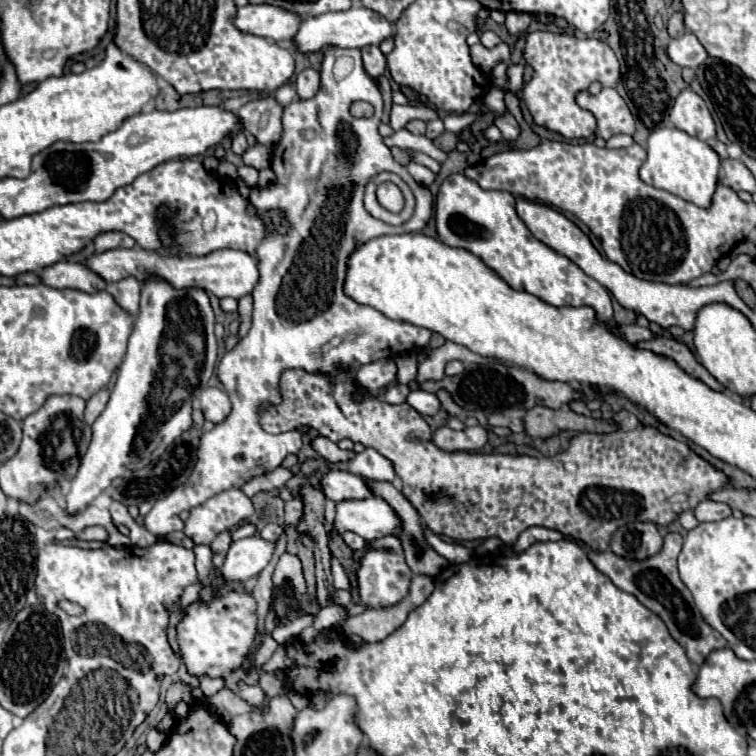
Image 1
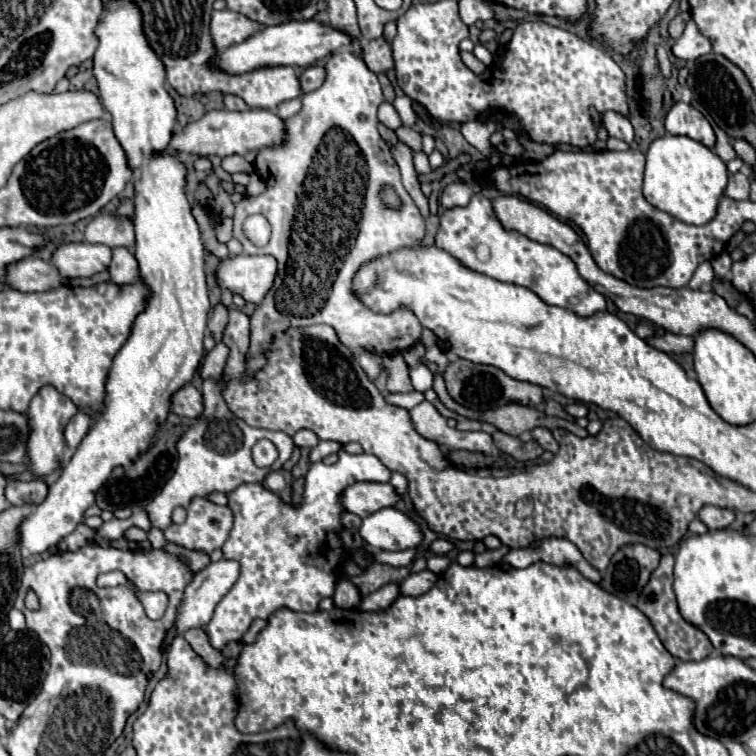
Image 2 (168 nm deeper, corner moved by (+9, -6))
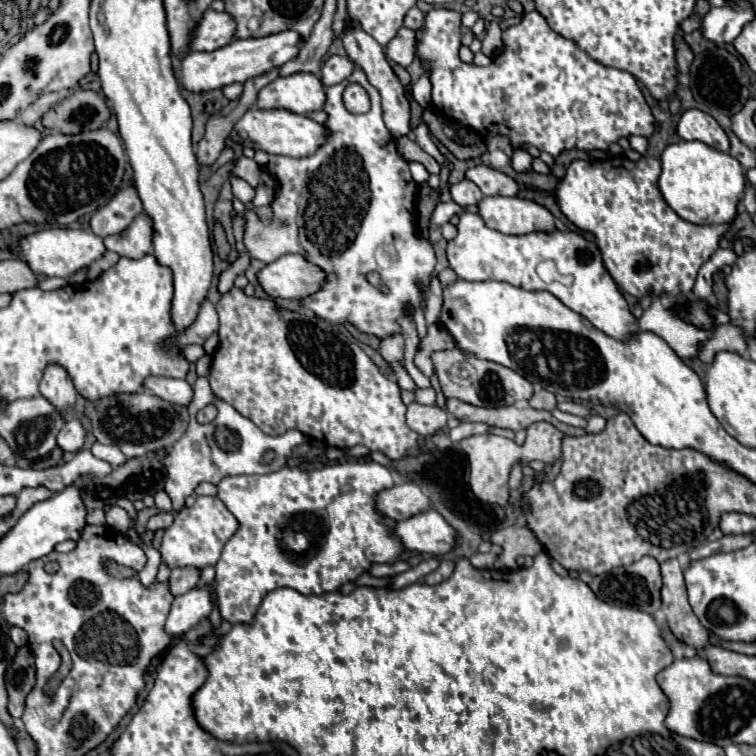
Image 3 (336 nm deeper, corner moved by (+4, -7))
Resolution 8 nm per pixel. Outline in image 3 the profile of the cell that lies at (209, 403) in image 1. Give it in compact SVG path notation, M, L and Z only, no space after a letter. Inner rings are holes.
M149 376L143 382L143 388L153 392L155 396L173 402L173 404L183 404L187 406L193 398L193 390L185 380L177 380L177 378L157 378L157 376Z

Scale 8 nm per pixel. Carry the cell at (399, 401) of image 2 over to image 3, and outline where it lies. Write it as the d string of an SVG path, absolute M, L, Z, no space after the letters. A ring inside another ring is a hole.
M417 388L413 394L419 404L435 404L435 390L433 388Z

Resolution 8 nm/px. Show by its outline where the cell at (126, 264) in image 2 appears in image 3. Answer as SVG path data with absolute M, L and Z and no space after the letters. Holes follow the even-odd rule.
M141 212L129 226L129 230L123 230L121 234L105 236L105 246L119 256L127 258L141 258L151 252L153 246L153 220Z

